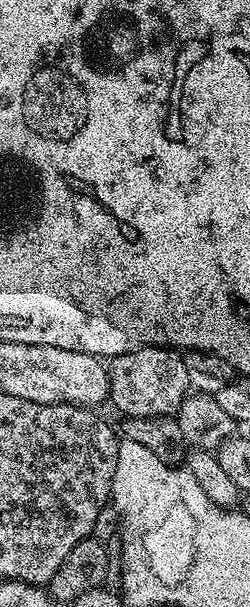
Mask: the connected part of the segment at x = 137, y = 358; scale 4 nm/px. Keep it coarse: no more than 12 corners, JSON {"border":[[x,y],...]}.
{"border":[[166,345],[111,359],[108,401],[126,419],[176,415],[191,390]]}

